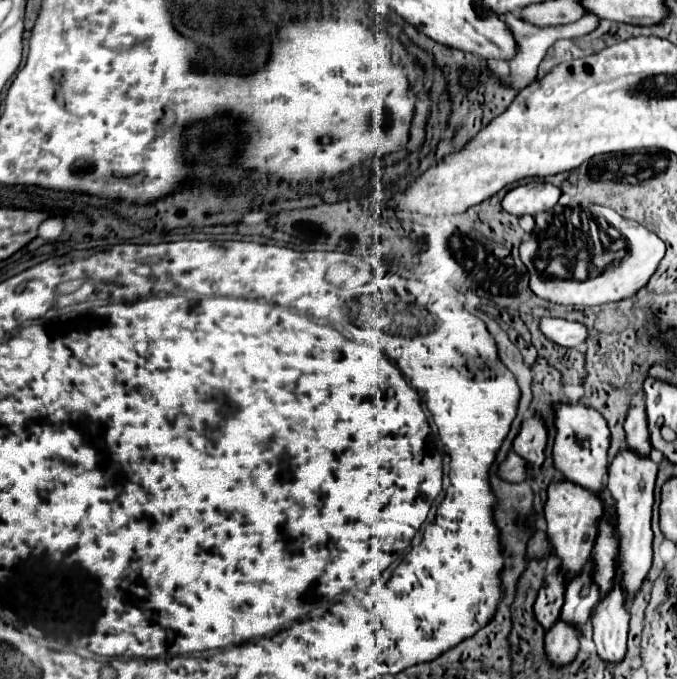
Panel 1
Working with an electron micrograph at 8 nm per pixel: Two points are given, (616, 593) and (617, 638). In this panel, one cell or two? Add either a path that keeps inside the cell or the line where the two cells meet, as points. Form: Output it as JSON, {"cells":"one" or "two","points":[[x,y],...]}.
{"cells":"one","points":[[614,616]]}

